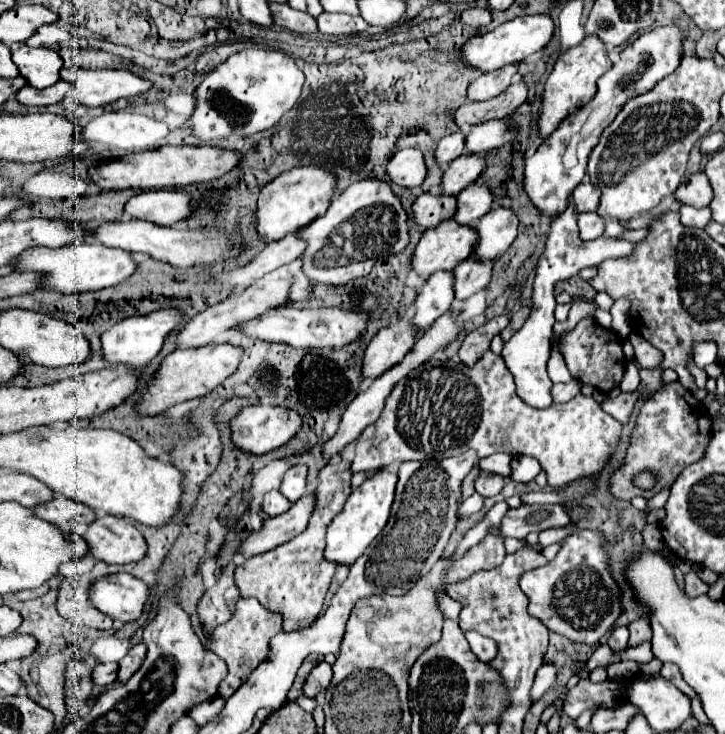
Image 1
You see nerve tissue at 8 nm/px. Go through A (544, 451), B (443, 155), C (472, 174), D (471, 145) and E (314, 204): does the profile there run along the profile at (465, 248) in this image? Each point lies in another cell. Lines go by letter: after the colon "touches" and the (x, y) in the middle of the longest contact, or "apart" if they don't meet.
A: apart
B: apart
C: apart
D: apart
E: apart

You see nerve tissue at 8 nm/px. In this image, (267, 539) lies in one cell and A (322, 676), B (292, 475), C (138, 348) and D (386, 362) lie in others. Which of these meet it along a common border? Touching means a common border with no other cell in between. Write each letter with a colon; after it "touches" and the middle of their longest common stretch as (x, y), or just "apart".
A: apart
B: touches (299, 498)
C: apart
D: apart

